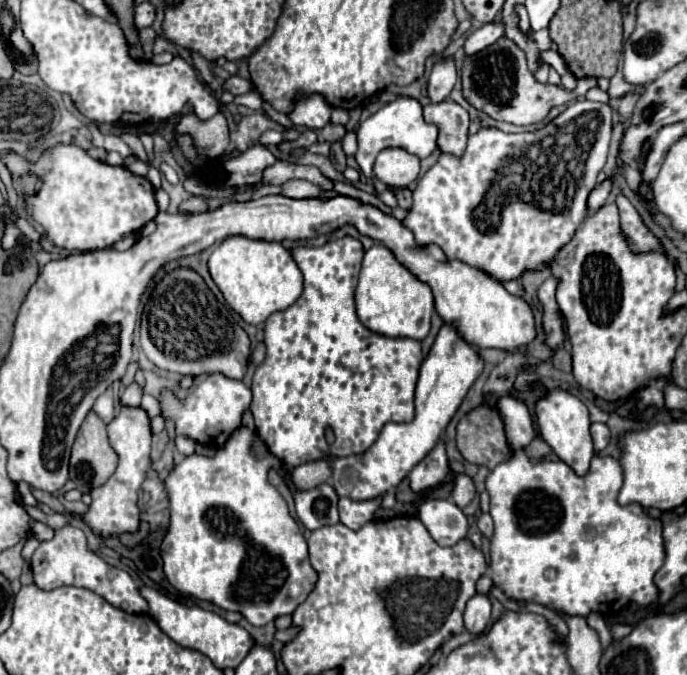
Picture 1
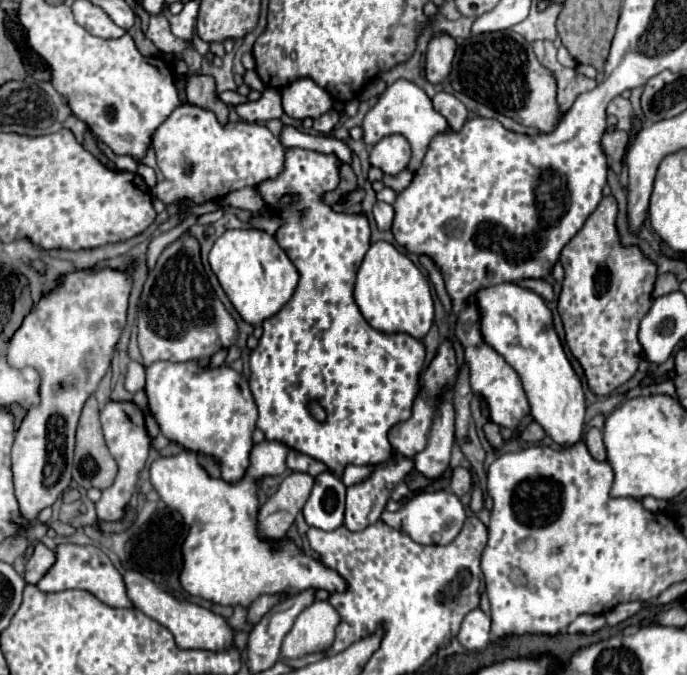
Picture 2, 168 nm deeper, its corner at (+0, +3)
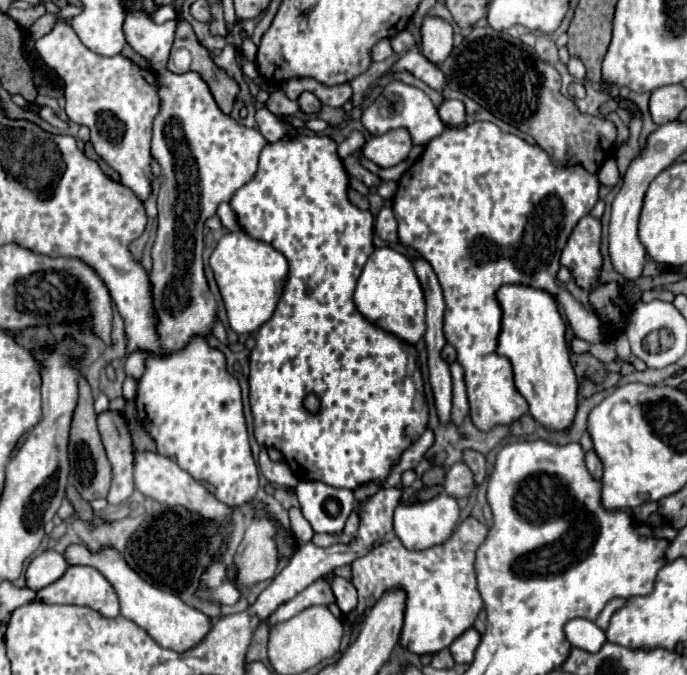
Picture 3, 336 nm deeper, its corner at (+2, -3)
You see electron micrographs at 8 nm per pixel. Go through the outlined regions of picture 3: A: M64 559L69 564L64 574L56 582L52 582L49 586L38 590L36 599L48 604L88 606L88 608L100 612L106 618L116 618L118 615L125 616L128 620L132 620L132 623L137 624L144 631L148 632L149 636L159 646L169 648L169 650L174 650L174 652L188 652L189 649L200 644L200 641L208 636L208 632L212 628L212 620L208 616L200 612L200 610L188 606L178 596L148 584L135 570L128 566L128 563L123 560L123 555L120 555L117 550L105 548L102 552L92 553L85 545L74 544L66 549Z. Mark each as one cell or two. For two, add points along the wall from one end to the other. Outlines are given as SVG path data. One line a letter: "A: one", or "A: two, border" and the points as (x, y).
A: two, border (69, 565), (86, 564), (94, 567), (115, 591), (119, 601), (120, 614)

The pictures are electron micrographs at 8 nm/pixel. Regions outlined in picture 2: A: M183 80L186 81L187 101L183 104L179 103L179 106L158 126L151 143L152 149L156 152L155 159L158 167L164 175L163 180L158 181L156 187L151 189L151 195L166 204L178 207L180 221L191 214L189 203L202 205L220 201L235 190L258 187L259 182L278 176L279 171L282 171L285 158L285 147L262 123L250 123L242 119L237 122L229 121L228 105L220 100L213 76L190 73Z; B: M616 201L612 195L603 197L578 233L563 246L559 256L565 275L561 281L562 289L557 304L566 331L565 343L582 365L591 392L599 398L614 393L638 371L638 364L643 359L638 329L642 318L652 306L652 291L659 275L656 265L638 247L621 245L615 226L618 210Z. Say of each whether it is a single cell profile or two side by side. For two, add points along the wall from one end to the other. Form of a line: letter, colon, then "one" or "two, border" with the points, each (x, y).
A: two, border (187, 101), (206, 107), (222, 123), (228, 121)
B: one

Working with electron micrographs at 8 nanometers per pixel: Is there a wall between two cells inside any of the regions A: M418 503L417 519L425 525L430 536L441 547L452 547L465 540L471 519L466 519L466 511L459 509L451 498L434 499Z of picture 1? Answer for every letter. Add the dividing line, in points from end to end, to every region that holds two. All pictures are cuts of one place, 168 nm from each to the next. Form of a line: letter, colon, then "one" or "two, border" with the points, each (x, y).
A: one

